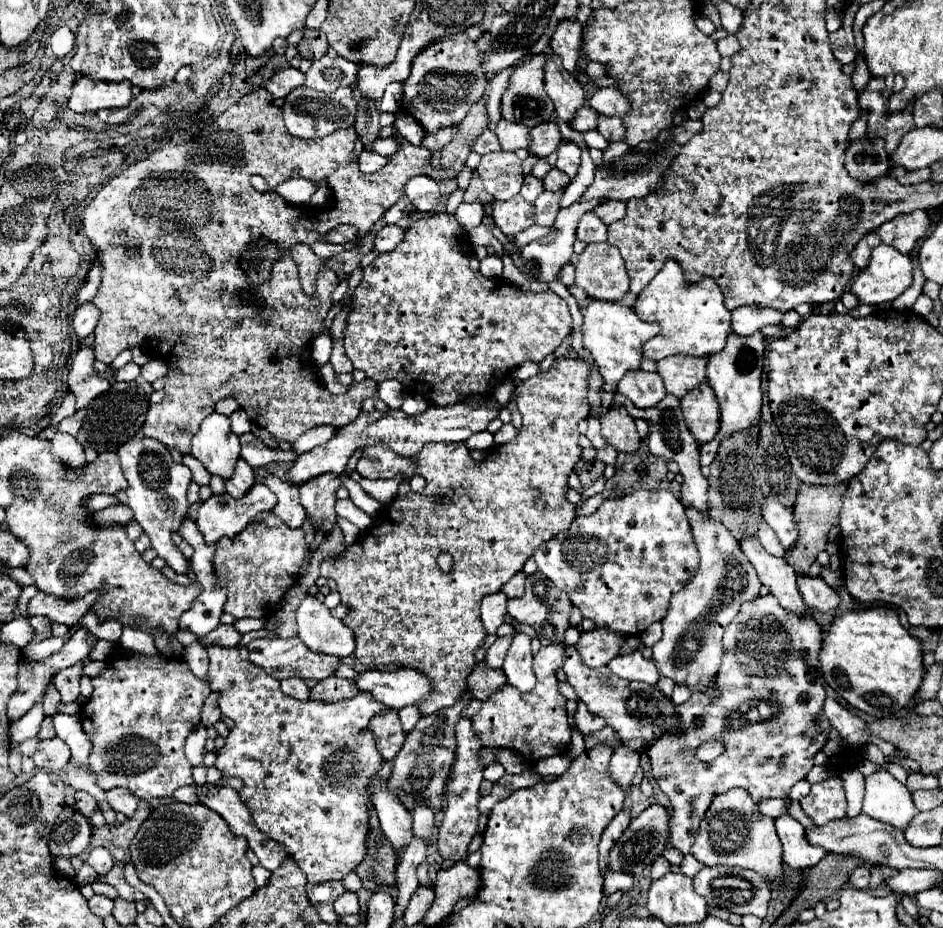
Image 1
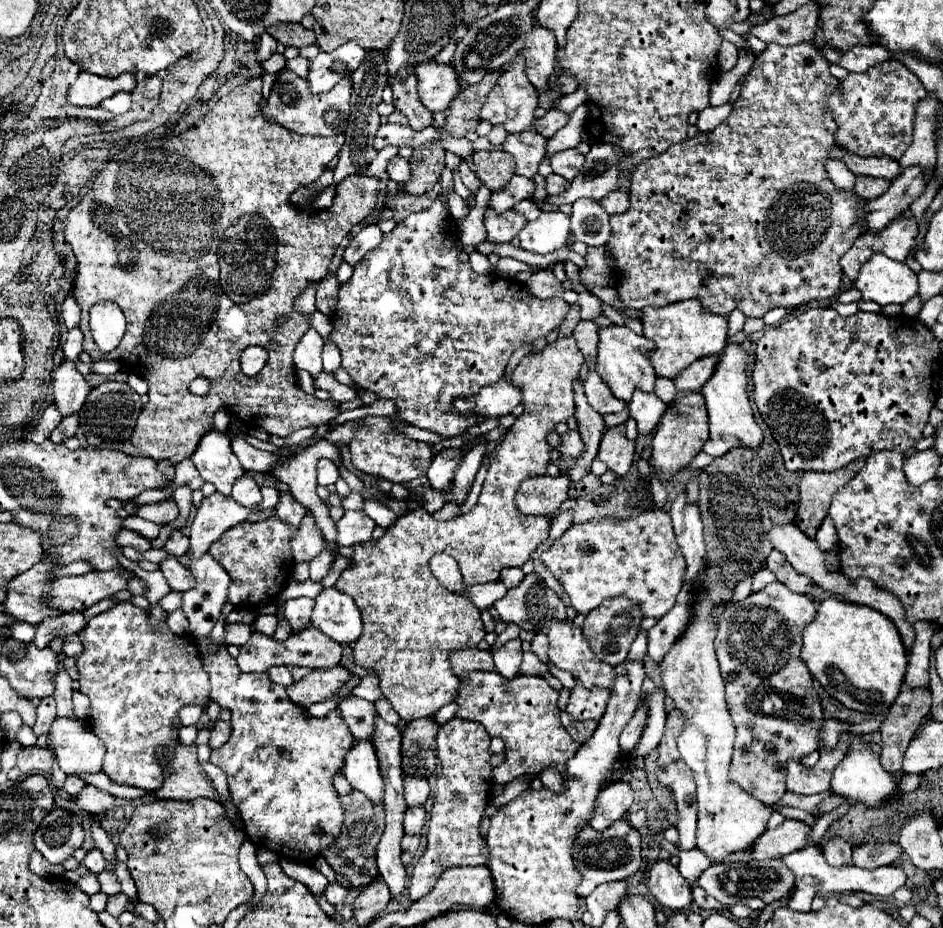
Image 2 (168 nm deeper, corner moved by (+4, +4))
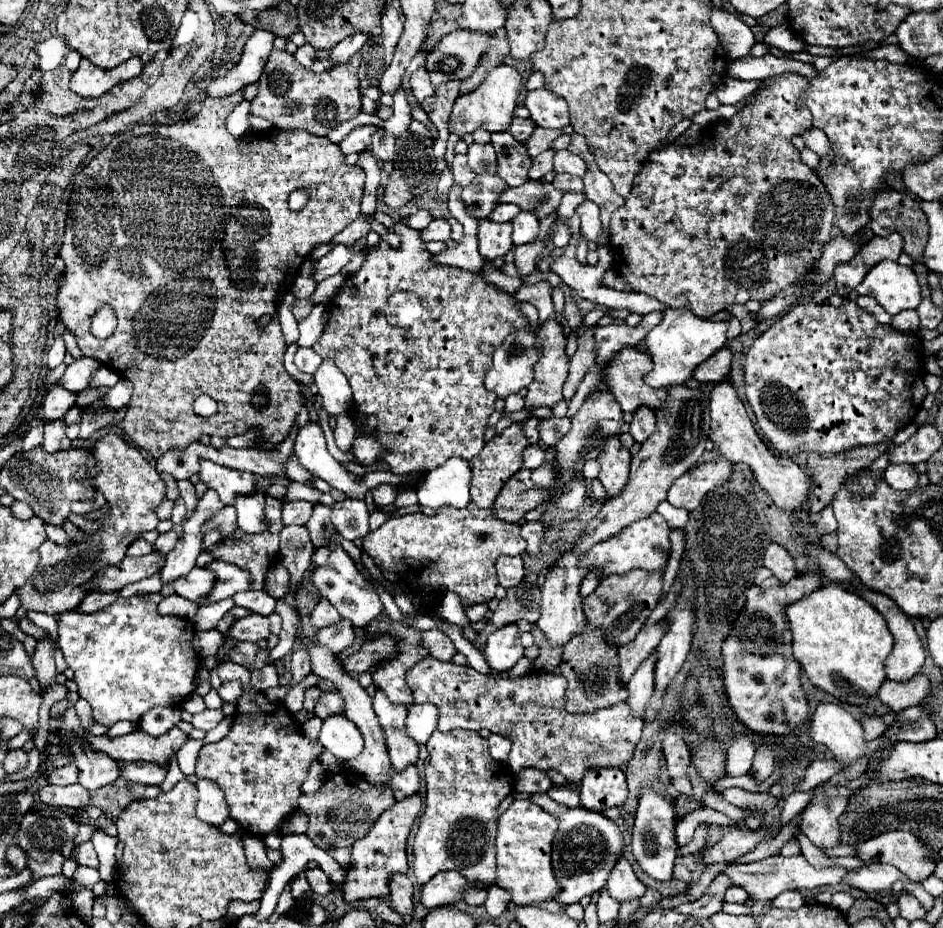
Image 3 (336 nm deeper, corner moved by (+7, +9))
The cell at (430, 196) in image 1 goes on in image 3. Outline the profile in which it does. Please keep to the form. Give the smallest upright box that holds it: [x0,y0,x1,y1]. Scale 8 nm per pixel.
[371,129,395,161]

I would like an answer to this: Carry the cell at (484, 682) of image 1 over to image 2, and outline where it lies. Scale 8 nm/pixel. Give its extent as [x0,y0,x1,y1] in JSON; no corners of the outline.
[450,648,496,680]

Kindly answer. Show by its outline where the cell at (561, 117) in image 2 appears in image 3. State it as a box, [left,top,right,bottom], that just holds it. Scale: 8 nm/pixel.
[509,117,537,143]

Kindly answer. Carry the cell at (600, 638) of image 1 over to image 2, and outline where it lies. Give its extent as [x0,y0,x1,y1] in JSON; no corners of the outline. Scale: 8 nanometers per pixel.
[582,600,640,666]

